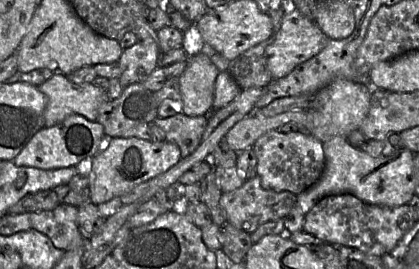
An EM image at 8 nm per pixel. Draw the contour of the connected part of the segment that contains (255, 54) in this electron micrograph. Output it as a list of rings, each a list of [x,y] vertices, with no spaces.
[[[270,36],[230,61],[228,72],[240,89],[263,88],[273,80],[267,64],[266,49],[274,40],[275,37]]]

